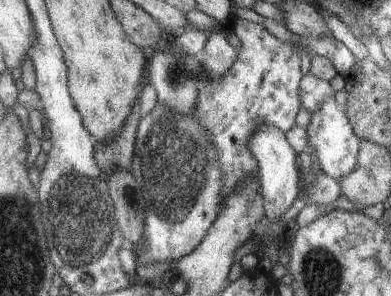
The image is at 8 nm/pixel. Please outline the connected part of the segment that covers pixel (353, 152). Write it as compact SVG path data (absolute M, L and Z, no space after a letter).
M309 72L299 83L301 109L306 109L311 115L309 125L304 128L307 134L307 149L313 151L322 173L334 180L345 177L357 167L361 141L354 136L343 109L336 103L333 97L335 92L330 83L314 77Z

